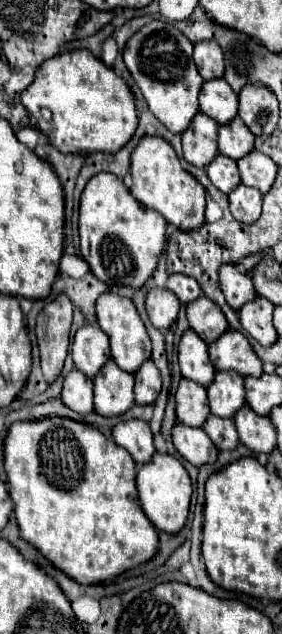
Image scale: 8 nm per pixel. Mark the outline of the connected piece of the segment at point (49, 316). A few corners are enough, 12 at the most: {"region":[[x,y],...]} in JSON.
{"region":[[62,293],[36,323],[42,375],[52,385],[70,347],[74,305]]}

